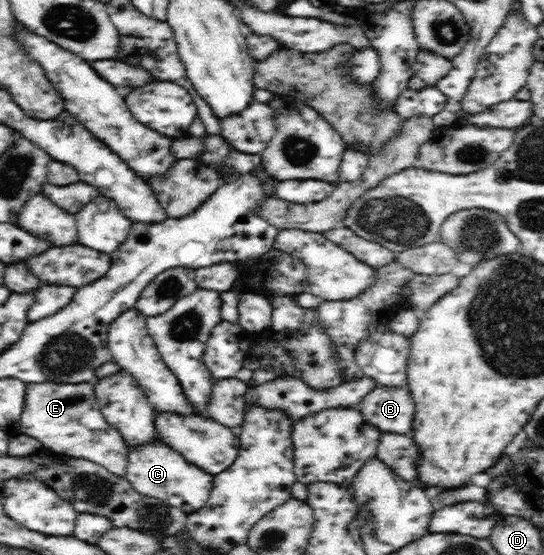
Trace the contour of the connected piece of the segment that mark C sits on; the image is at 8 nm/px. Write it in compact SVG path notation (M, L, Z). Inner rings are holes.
M148 441L145 445L130 447L125 477L132 487L144 496L165 501L169 506L192 514L206 507L212 492L213 476L188 462L182 454L160 441Z

